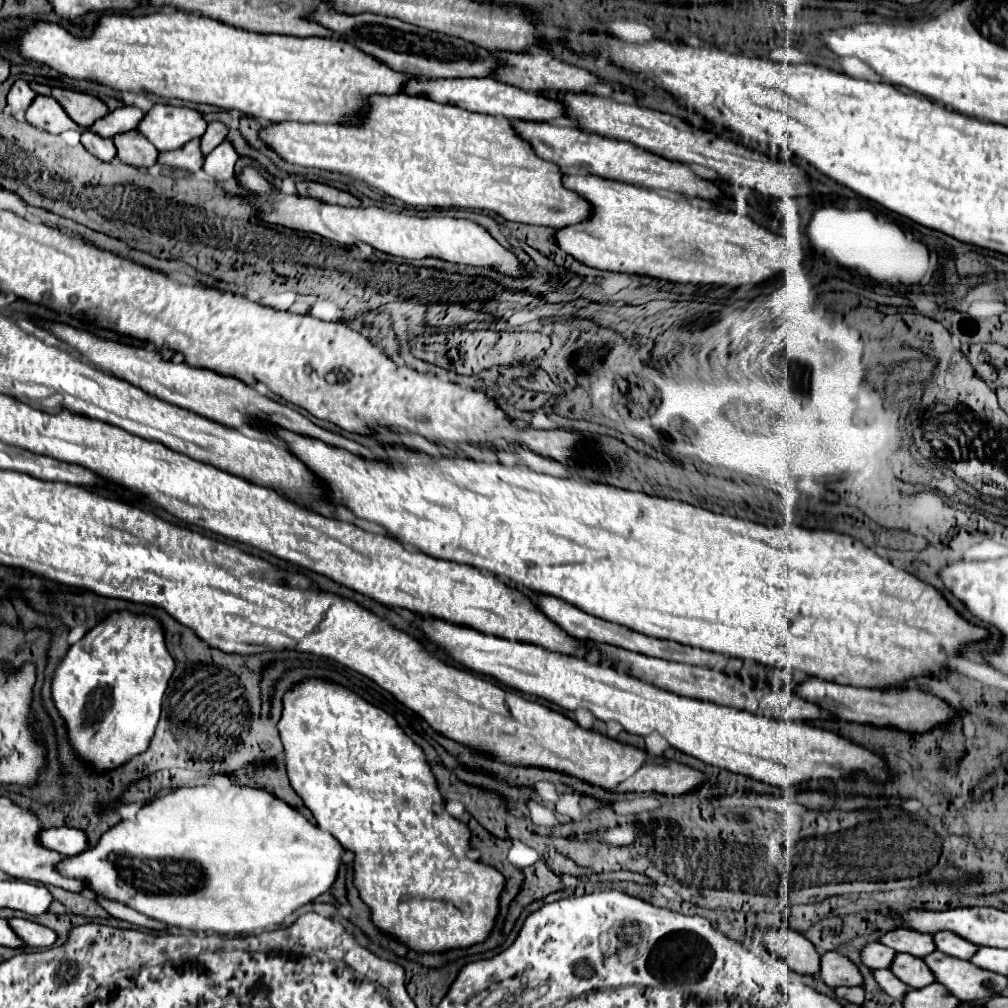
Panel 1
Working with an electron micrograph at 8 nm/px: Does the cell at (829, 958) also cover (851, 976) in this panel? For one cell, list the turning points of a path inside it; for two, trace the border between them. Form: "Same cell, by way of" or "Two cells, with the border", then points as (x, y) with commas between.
Same cell, by way of (845, 967)

